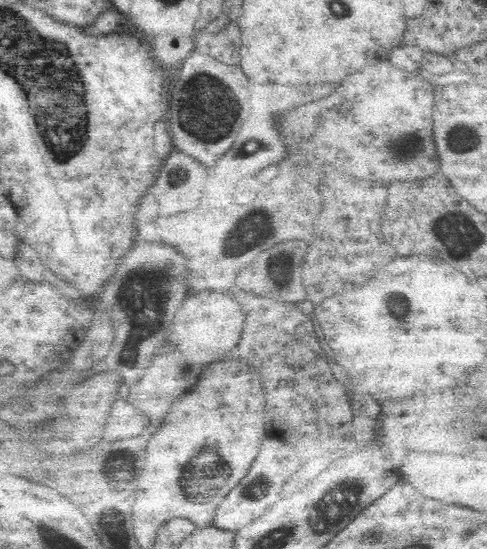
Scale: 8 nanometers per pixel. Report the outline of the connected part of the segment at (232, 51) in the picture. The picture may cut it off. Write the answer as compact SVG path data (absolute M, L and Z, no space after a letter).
M233 24L226 25L222 30L215 33L199 32L193 36L195 51L215 57L225 64L235 64L239 60L239 30L231 30Z

